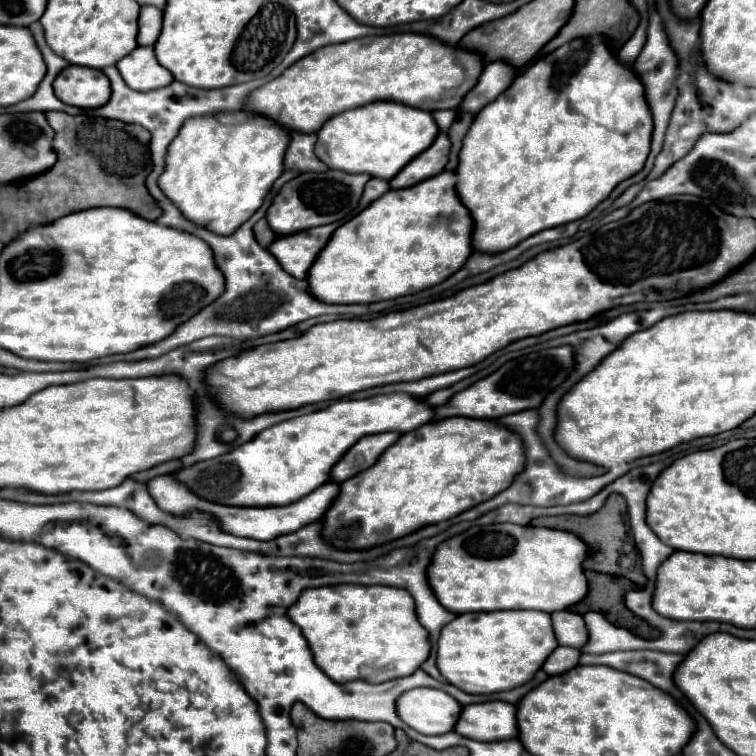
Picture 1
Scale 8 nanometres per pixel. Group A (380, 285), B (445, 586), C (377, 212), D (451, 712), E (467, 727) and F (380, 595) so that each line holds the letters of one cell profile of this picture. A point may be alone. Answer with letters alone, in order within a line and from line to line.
A C
B
D
E
F

